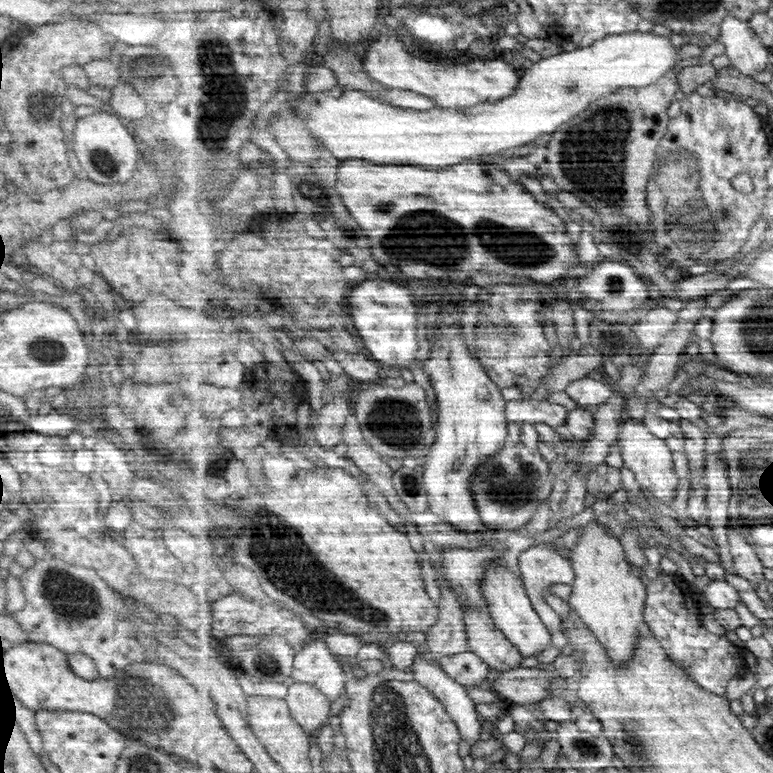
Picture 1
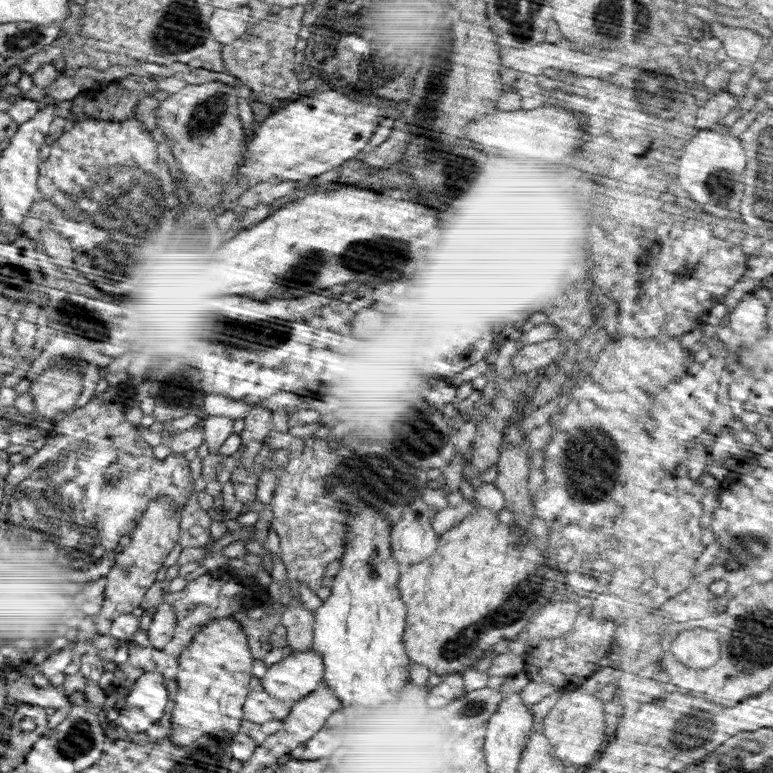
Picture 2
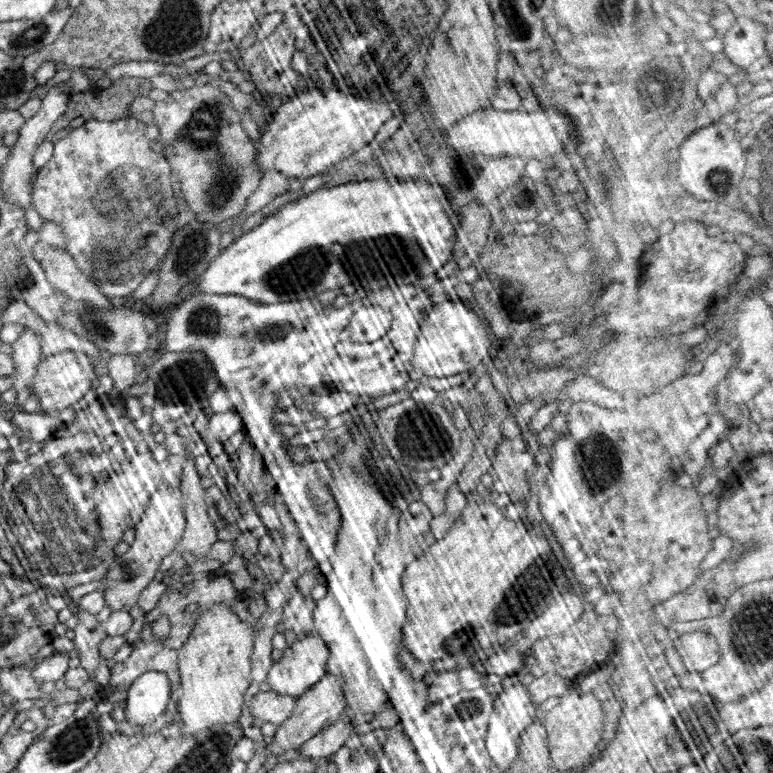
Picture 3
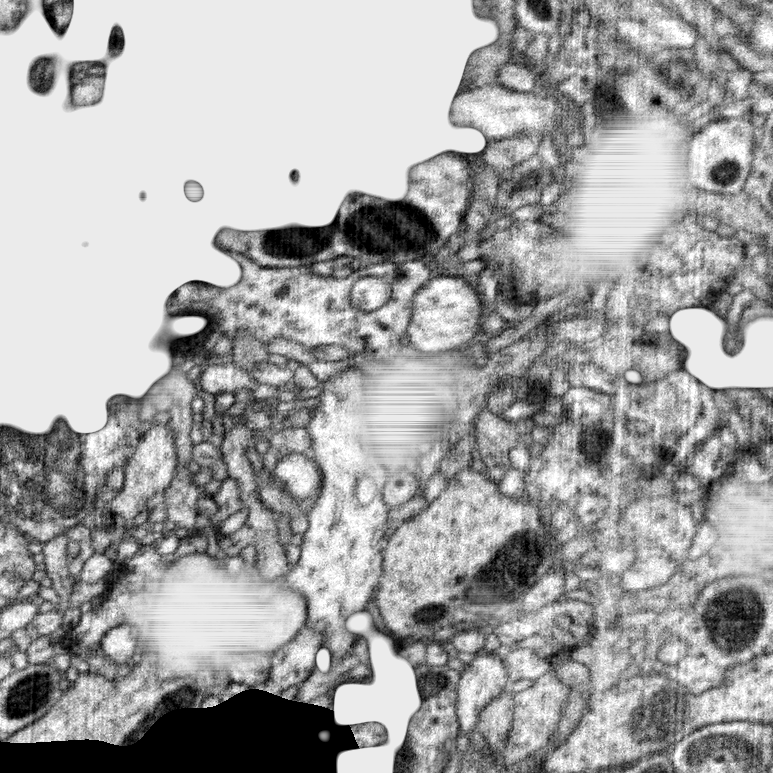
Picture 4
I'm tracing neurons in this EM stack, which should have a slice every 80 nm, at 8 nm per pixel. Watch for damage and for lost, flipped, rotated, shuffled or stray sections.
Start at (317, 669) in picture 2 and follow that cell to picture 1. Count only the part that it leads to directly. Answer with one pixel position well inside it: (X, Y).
(505, 599)

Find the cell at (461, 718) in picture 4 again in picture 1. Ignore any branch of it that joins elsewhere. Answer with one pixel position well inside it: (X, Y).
(315, 666)

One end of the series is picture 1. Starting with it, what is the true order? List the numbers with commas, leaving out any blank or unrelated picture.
1, 4, 3, 2

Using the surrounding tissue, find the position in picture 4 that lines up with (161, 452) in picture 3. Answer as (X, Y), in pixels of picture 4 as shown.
(150, 405)

